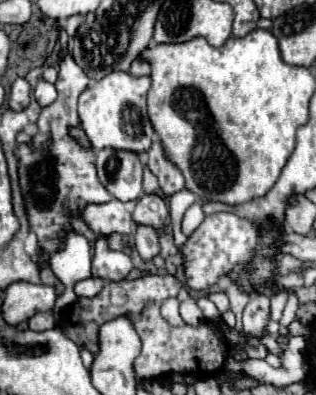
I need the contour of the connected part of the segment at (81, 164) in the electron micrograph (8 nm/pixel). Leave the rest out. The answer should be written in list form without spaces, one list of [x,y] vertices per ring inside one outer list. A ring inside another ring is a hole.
[[[70,51],[64,53],[58,63],[58,81],[56,91],[58,99],[44,107],[38,117],[38,133],[32,139],[32,145],[26,145],[26,151],[20,155],[24,163],[20,165],[20,187],[28,209],[30,229],[38,235],[38,245],[44,249],[42,259],[48,261],[54,251],[58,251],[64,243],[66,235],[66,219],[68,213],[78,213],[90,203],[108,203],[112,195],[104,189],[104,185],[96,177],[96,155],[92,149],[84,149],[68,135],[68,127],[78,125],[78,97],[90,85],[88,75],[74,63]]]

